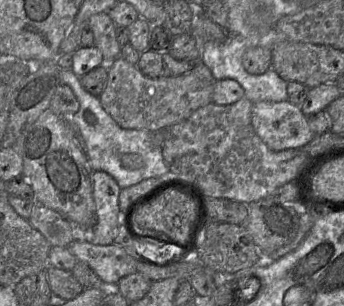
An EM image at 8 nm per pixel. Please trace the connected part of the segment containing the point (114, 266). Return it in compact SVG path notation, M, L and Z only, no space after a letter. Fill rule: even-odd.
M77 239L67 248L78 261L86 263L110 289L115 289L122 277L137 272L137 259L134 255L115 243L96 245Z

